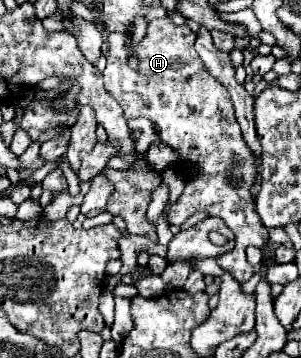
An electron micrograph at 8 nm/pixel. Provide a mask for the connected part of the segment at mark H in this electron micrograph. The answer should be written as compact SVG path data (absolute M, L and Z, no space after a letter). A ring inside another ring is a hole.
M168 17L150 21L146 37L138 45L132 45L132 47L126 47L128 41L122 33L110 33L108 35L108 65L102 73L104 75L104 87L124 109L126 121L136 119L136 117L148 117L156 125L160 139L180 153L182 165L200 167L202 173L198 177L190 177L186 181L184 193L170 207L168 221L170 221L170 225L180 225L182 221L186 221L196 211L208 211L210 215L220 217L234 231L236 247L232 249L232 253L220 255L216 261L224 271L228 271L240 283L244 283L252 277L252 265L246 261L244 249L248 245L262 247L268 241L268 229L262 225L258 213L254 211L254 199L250 195L252 183L254 183L256 173L258 173L256 159L252 159L252 153L248 153L248 147L240 135L240 127L238 127L236 117L234 117L232 99L230 99L226 87L206 71L204 63L200 61L200 57L194 49L194 41L196 41L196 35L192 33L192 29L188 25L174 25ZM130 57L138 59L138 71L128 65Z

